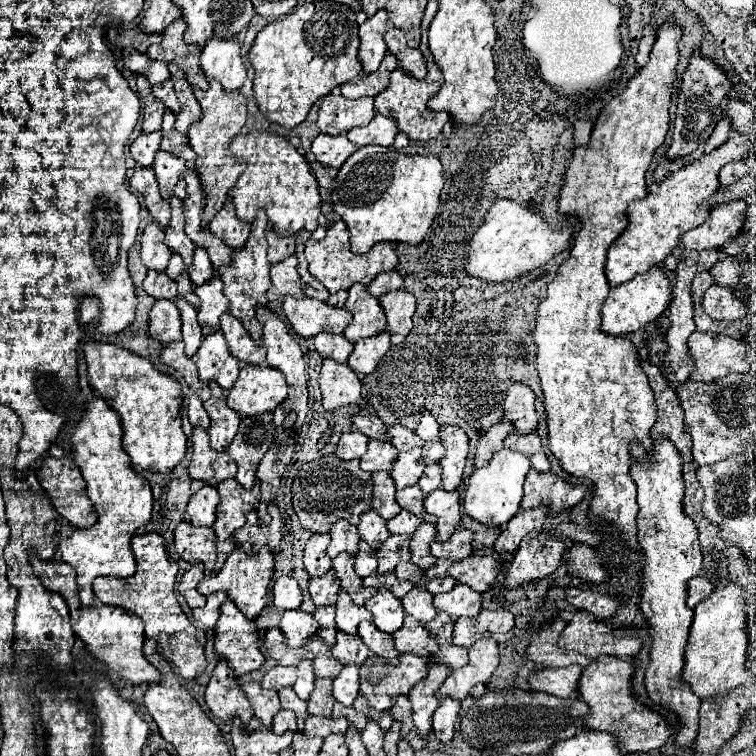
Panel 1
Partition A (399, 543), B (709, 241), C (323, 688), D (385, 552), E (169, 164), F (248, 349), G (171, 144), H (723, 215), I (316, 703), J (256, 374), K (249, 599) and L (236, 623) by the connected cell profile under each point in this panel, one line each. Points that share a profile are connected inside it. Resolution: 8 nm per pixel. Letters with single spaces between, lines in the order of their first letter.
A D
B H
C I
E
F
G
J
K
L

